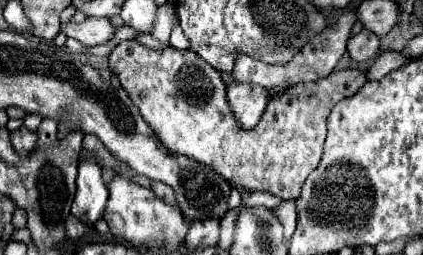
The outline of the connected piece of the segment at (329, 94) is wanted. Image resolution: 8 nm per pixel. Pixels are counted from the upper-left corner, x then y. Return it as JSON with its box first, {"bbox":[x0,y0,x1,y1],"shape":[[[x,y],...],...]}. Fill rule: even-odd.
{"bbox":[108,41,368,201],"shape":[[[122,41],[110,53],[108,63],[110,63],[110,69],[116,71],[120,85],[126,89],[132,103],[140,109],[140,115],[144,117],[144,121],[152,127],[156,137],[162,141],[162,145],[170,153],[196,159],[198,163],[214,169],[226,181],[246,189],[248,193],[268,191],[276,197],[292,199],[292,201],[300,197],[300,189],[308,173],[312,173],[312,169],[320,165],[320,157],[324,151],[324,137],[326,137],[326,119],[334,103],[356,95],[360,87],[368,81],[366,71],[344,69],[344,71],[332,71],[326,79],[318,83],[290,87],[282,95],[276,95],[268,103],[266,113],[262,115],[260,123],[254,129],[246,131],[246,129],[240,129],[240,123],[234,119],[234,113],[226,99],[226,83],[222,81],[220,71],[208,65],[194,51],[188,51],[188,49],[180,51],[172,45],[154,49],[138,41]]]}

